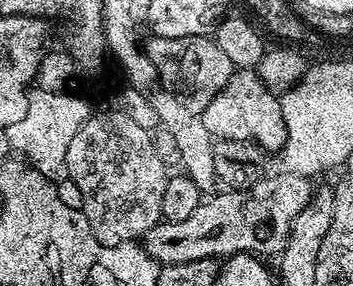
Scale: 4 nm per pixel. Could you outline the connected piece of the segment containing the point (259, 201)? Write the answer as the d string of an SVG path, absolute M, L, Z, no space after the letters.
M279 170L276 176L264 175L256 184L242 190L219 190L200 199L197 210L181 222L162 222L152 226L141 237L141 247L146 250L156 264L176 264L177 262L197 262L197 258L226 258L239 252L254 254L260 258L278 257L291 233L291 224L305 210L313 195L312 181L306 176L298 176L286 170Z

